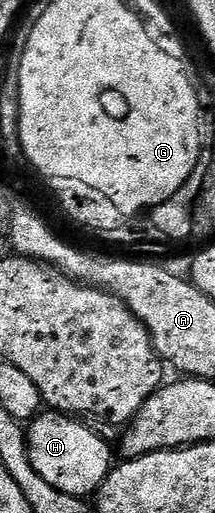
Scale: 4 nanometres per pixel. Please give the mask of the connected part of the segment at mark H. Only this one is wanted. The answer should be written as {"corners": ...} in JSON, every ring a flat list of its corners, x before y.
{"corners":[[43,410,29,420,26,444,32,461,32,469,36,469,36,473,40,473,40,477,44,477,44,481,48,481,48,485,52,485,52,489,65,495,90,497,97,492,98,486,108,477,112,460,110,460,109,445,92,428,85,427,82,423,85,422,61,411]]}

